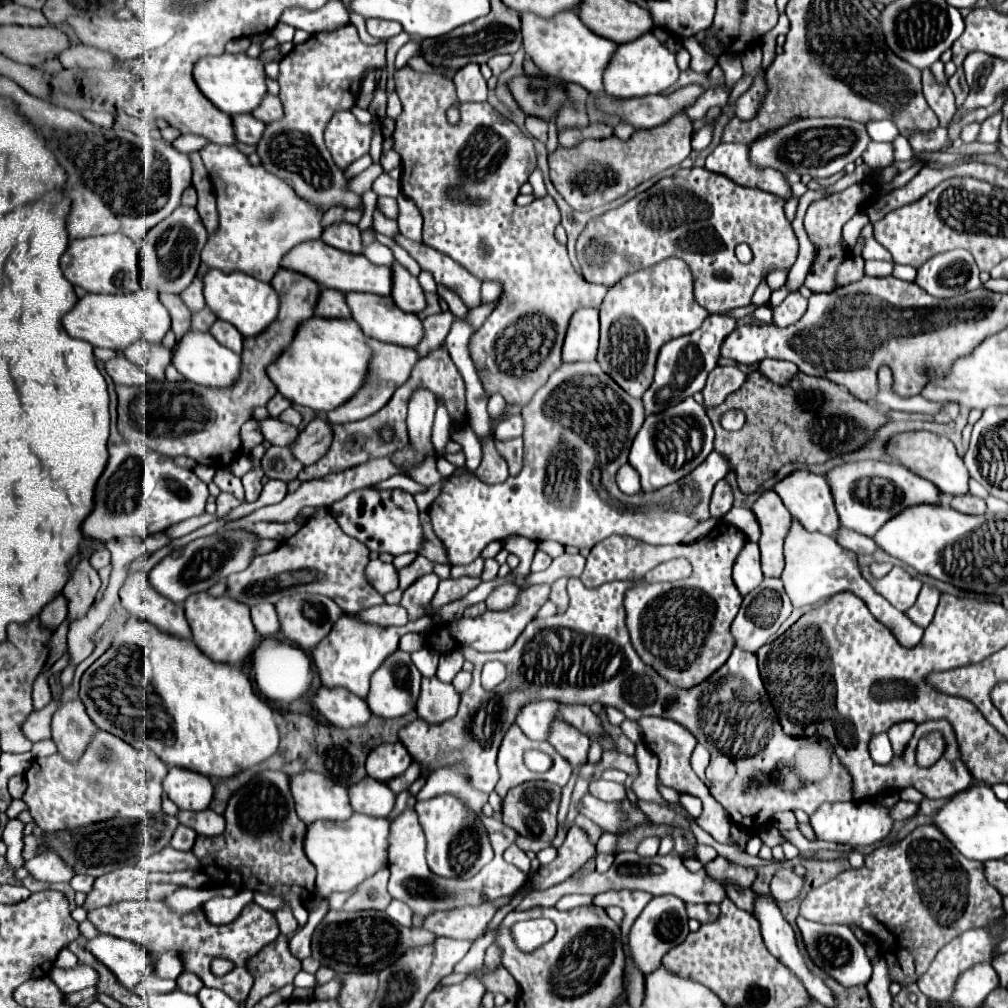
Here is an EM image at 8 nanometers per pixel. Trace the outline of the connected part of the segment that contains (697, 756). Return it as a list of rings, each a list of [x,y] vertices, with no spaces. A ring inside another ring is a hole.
[[[698,745],[698,747],[694,749],[694,753],[692,753],[692,769],[694,769],[696,775],[700,775],[700,779],[702,779],[706,785],[710,785],[710,781],[706,779],[708,761],[710,761],[710,753],[708,753],[702,745]]]

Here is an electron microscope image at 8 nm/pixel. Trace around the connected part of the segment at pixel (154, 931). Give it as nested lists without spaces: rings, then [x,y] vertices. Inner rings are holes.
[[[164,899],[160,901],[120,901],[116,905],[88,911],[88,921],[92,921],[100,933],[138,943],[152,957],[158,957],[160,953],[166,953],[166,951],[178,951],[184,963],[184,971],[198,975],[206,987],[224,991],[236,1003],[242,1003],[248,997],[250,987],[252,987],[252,975],[244,969],[244,963],[254,953],[258,953],[264,945],[272,943],[280,935],[274,913],[262,909],[254,901],[248,903],[240,911],[240,915],[228,925],[212,925],[206,919],[206,913],[202,909],[194,909],[190,913],[176,913],[174,909],[166,905]],[[216,957],[228,959],[236,967],[230,973],[216,977],[210,971],[210,963]]]

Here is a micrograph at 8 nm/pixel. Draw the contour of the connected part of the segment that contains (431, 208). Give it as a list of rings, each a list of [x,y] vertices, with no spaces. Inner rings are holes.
[[[408,65],[394,75],[396,91],[402,101],[402,113],[396,119],[394,149],[402,157],[402,195],[412,199],[422,213],[424,229],[422,241],[428,247],[452,257],[468,273],[480,281],[500,281],[504,285],[500,305],[484,325],[472,333],[468,351],[484,385],[486,395],[500,393],[508,405],[528,405],[534,393],[548,381],[550,373],[562,365],[562,341],[572,313],[580,307],[600,307],[608,287],[592,285],[580,277],[564,245],[554,239],[554,229],[560,223],[560,211],[552,197],[542,197],[528,207],[514,205],[520,185],[536,167],[536,151],[532,139],[526,137],[512,121],[500,115],[490,103],[462,103],[460,125],[446,121],[446,109],[458,103],[452,79],[442,75],[422,75]],[[448,189],[460,189],[468,197],[482,201],[482,205],[460,205],[448,197]]]

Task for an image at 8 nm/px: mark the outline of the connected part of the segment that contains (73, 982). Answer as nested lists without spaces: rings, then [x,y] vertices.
[[[78,965],[76,969],[58,969],[54,967],[50,971],[50,979],[56,983],[56,987],[62,991],[62,993],[74,993],[74,991],[80,991],[80,989],[86,989],[86,987],[94,987],[96,981],[98,981],[98,975],[92,967],[86,967],[86,965]]]

